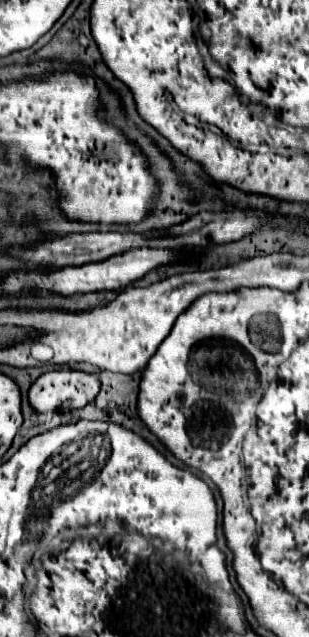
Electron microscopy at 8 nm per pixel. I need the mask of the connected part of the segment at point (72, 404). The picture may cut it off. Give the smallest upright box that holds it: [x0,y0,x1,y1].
[28,370,100,412]

